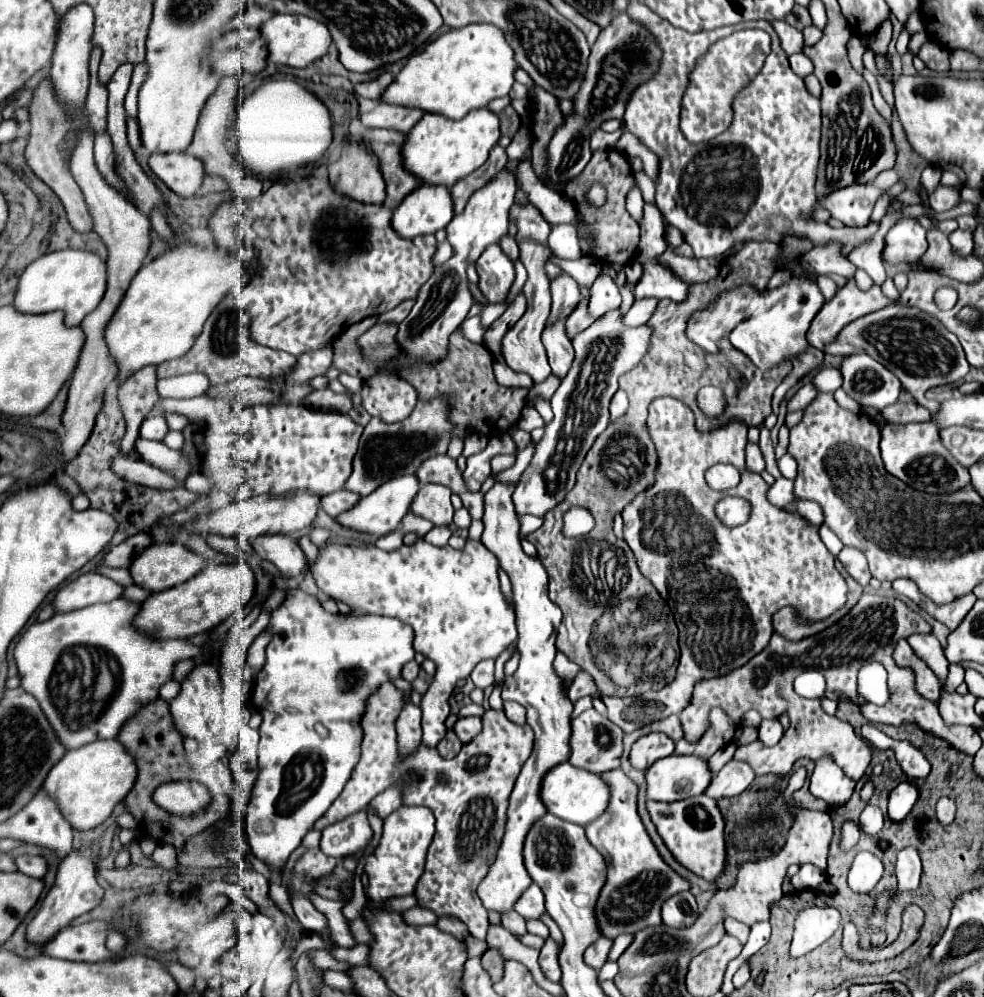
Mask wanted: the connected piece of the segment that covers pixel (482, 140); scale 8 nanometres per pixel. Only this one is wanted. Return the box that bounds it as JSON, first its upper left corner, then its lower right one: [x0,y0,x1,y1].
[400,107,498,187]

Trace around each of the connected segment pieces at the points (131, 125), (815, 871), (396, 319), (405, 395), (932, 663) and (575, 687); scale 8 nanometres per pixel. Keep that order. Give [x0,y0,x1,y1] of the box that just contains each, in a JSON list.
[[128,115,140,151],[792,865,824,891],[378,301,414,323],[362,375,416,423],[908,633,948,681],[568,673,596,701]]

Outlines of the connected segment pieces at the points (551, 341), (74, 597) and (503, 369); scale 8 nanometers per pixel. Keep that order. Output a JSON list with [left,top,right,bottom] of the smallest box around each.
[[542,319,574,379],[52,571,122,613],[494,357,534,389]]

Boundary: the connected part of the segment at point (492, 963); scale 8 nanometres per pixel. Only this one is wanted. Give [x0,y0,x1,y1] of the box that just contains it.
[482,949,504,981]

